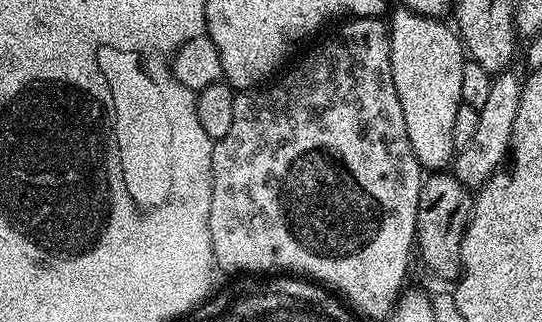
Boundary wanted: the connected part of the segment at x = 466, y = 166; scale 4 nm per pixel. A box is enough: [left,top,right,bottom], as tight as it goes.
[453,70,524,189]

